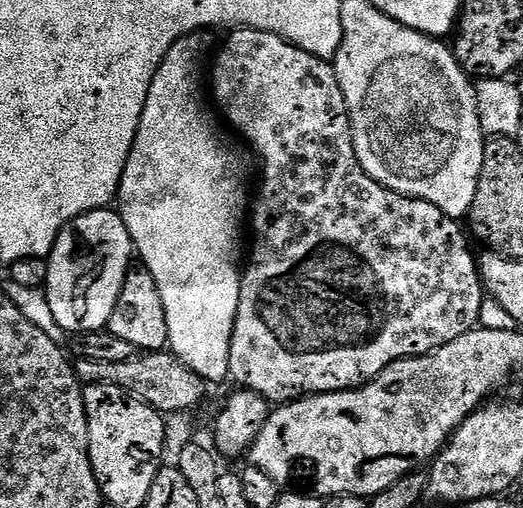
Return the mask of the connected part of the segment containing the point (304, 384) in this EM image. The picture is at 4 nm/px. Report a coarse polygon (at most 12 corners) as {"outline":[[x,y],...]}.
{"outline":[[235,28],[263,163],[228,377],[278,406],[476,328],[458,219],[365,174],[334,63]]}

